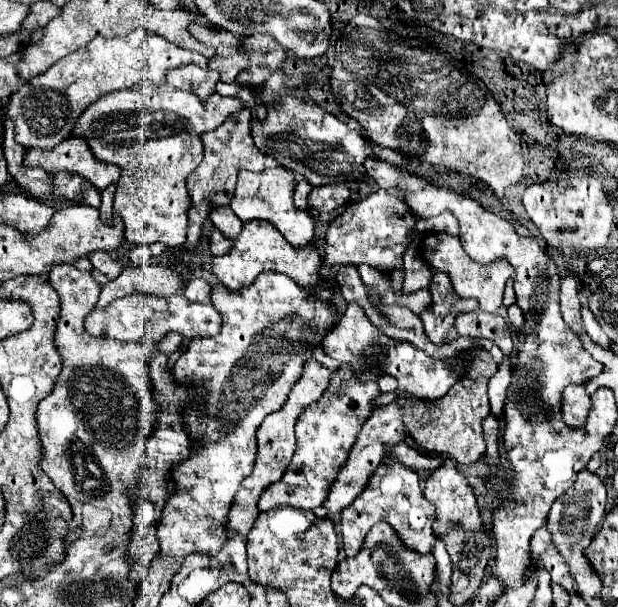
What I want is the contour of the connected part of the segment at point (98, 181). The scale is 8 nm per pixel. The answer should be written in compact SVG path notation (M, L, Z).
M68 137L50 151L28 149L24 155L24 165L42 167L48 173L62 169L70 173L80 173L98 189L108 187L120 177L120 169L116 165L98 161L88 143L80 137Z

